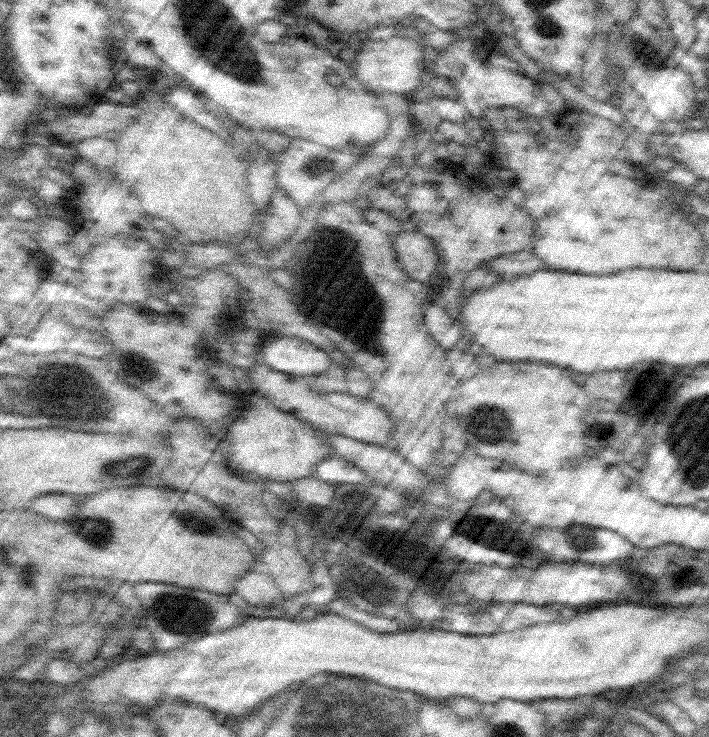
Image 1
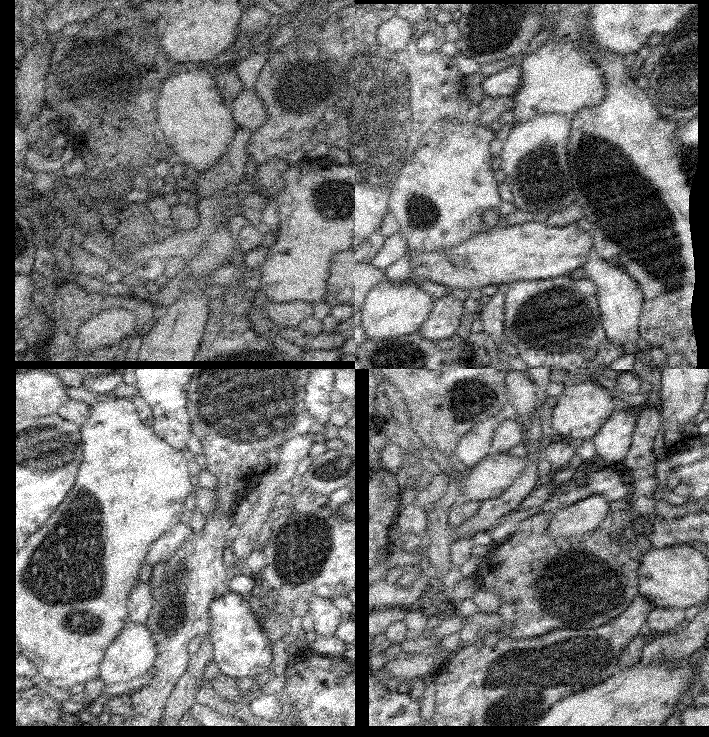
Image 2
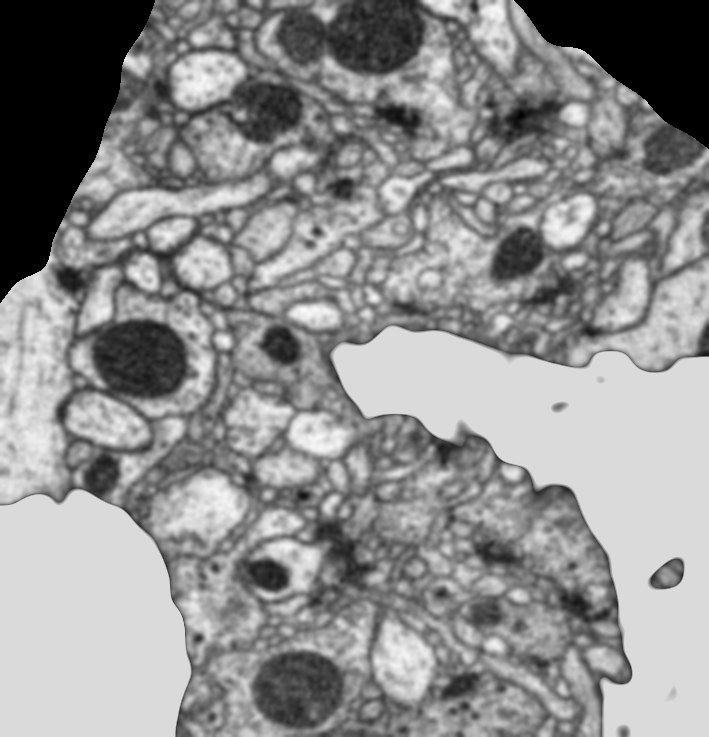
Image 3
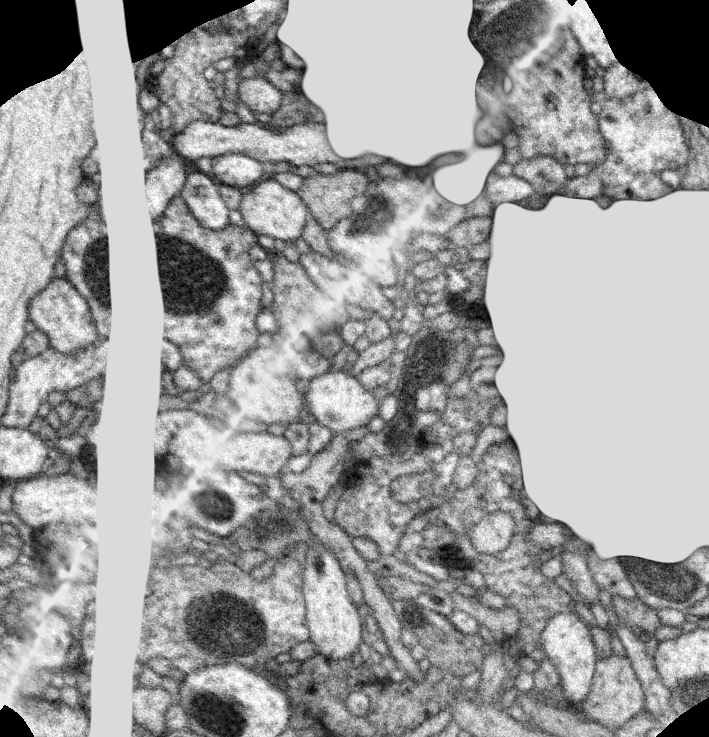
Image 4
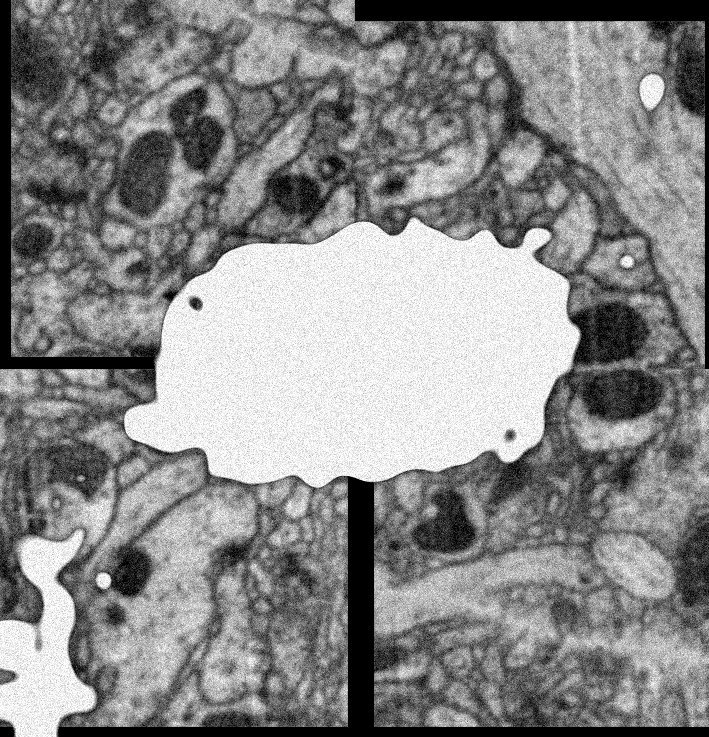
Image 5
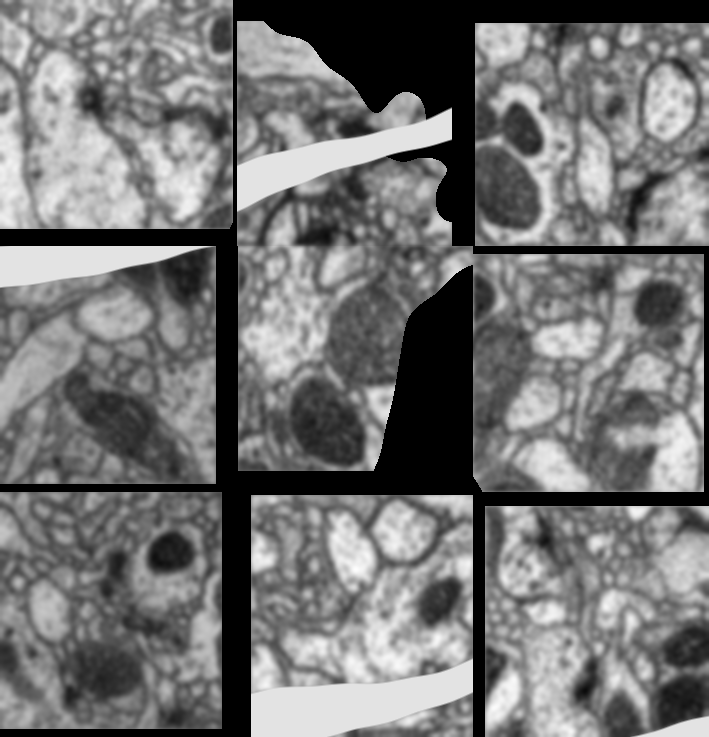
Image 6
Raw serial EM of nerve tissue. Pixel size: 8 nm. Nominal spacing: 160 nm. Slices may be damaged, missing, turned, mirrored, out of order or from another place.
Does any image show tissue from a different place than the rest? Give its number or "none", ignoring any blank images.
1

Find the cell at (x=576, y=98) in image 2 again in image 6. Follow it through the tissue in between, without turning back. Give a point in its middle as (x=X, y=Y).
(x=260, y=553)

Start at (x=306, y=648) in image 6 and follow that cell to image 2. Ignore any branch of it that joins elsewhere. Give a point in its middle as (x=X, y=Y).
(x=552, y=321)

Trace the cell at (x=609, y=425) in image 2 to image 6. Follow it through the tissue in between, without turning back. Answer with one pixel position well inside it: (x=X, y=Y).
(x=280, y=236)

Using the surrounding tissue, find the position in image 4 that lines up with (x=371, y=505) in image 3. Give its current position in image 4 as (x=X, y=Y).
(x=339, y=480)

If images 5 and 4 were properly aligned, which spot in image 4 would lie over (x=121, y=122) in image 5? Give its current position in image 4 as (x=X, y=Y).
(x=427, y=254)

